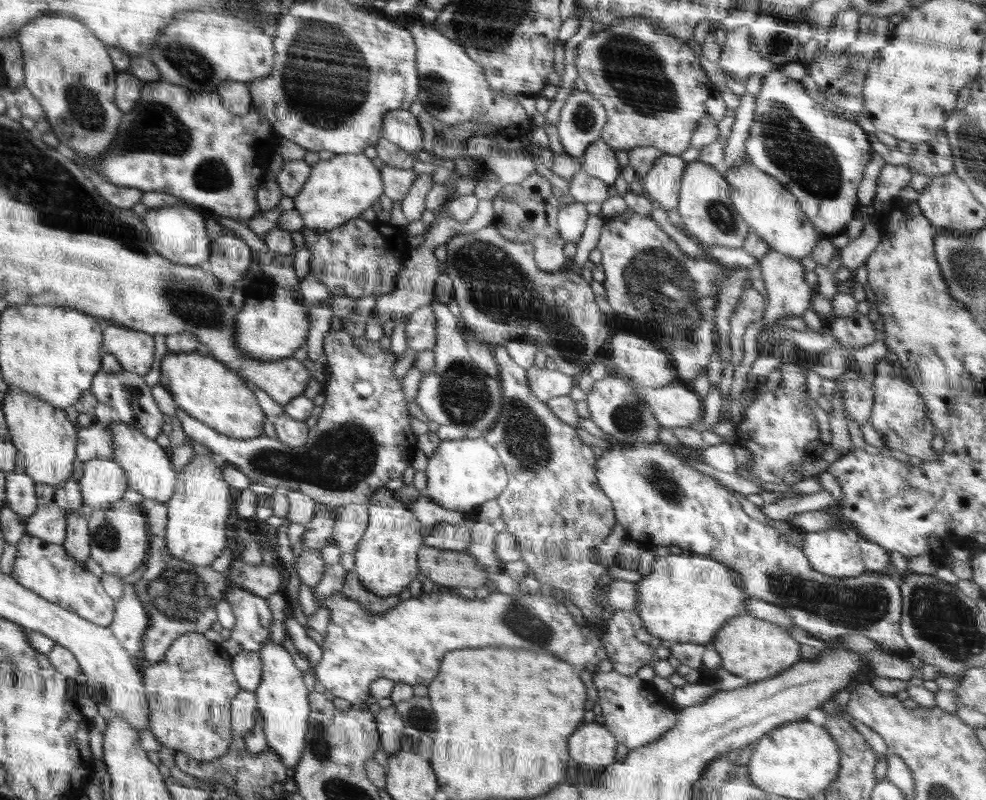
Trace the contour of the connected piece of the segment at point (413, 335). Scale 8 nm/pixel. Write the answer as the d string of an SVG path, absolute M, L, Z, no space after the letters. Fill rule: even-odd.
M433 306L416 309L407 320L405 337L408 346L407 358L424 350L433 350L436 344L436 315Z

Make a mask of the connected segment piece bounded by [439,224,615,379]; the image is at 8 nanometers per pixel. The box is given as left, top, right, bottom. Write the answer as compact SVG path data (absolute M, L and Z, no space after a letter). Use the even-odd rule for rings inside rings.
M492 224L468 234L453 236L444 245L447 259L440 262L440 271L452 279L453 302L458 304L464 324L472 328L467 330L469 337L493 345L529 340L556 362L560 372L576 379L598 360L598 350L602 344L609 342L615 329L612 328L610 316L602 313L596 304L590 283L581 275L566 270L540 270L534 260L531 244L523 245L504 239Z

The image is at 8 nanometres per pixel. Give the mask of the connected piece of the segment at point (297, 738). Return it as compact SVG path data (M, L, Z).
M268 640L257 652L262 661L262 676L255 690L257 708L261 712L267 746L282 757L287 770L295 772L306 744L307 720L310 712L309 690L303 681L303 672L296 668L288 649Z

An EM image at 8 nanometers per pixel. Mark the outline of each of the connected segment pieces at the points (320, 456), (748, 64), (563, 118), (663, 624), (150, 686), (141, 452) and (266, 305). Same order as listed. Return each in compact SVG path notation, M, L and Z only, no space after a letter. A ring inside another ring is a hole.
M330 329L323 342L323 353L326 354L329 380L324 390L322 413L315 427L309 429L306 442L299 447L289 447L277 438L267 435L258 438L234 438L216 432L214 428L200 422L187 414L182 407L175 412L184 430L184 436L190 436L196 442L210 448L214 456L226 463L232 463L243 472L253 483L263 483L268 487L286 487L289 491L297 491L316 501L319 507L331 508L333 512L347 505L360 505L366 497L379 487L394 478L403 476L404 470L411 466L412 458L418 450L416 435L410 427L411 415L408 412L402 381L392 373L396 356L390 350L385 351L378 341L372 342L366 337L354 337L344 331ZM368 382L373 390L370 394L358 394L354 389L356 384Z
M746 26L728 32L726 44L721 48L717 62L732 80L744 86L752 74L762 75L774 70L774 64L758 54Z
M574 90L564 102L557 123L562 148L570 157L582 158L593 142L601 138L606 123L602 103L588 92Z
M702 555L656 556L651 574L635 584L638 596L634 611L640 615L644 630L672 644L712 644L726 621L744 612L742 606L747 600L738 576L730 568Z
M192 632L174 640L160 662L143 663L149 699L149 730L164 748L186 752L201 762L217 759L228 750L234 738L231 729L231 702L241 690L233 675L232 659L221 644L210 642L201 633Z
M113 418L109 424L113 434L115 461L121 465L129 475L130 488L140 492L144 498L153 499L160 503L167 503L176 489L177 473L171 461L169 449L161 447L155 439L147 437L140 429L132 424Z
M276 285L271 291L271 297L246 300L242 310L235 314L235 343L239 351L259 361L292 357L305 344L309 333L309 318L300 292L294 294Z

